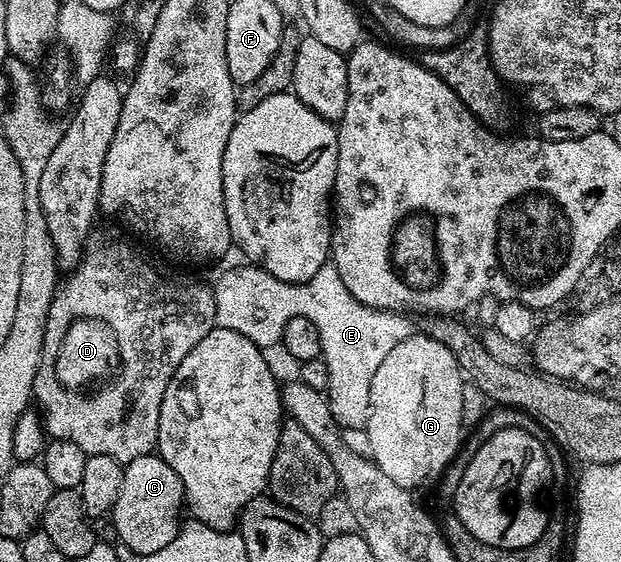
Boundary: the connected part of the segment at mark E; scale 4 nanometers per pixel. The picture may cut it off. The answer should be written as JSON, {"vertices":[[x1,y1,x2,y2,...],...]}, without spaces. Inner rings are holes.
{"vertices":[[332,261,324,263,305,283,279,281,271,273,256,265,233,267,212,284,215,297,216,326,243,333,256,347,270,349,281,342,281,334,291,317,307,317,319,331,321,356,327,364,329,387,327,398,331,413,341,428,365,428,371,405,371,377,386,359,387,353,415,334,408,314,396,311,377,311,355,301,339,277,339,269]]}

